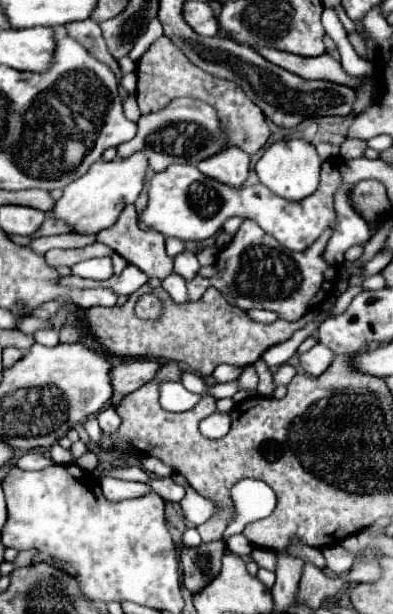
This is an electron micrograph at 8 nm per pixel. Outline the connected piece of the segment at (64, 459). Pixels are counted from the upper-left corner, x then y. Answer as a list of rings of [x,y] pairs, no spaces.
[[[55,443],[50,449],[52,460],[58,465],[69,465],[74,463],[71,451],[64,449],[59,443]]]

